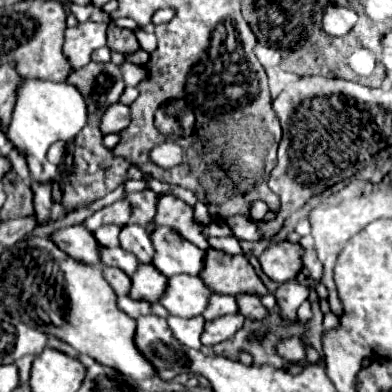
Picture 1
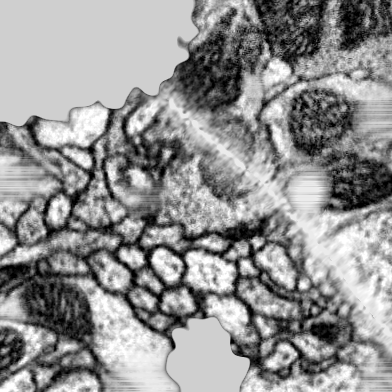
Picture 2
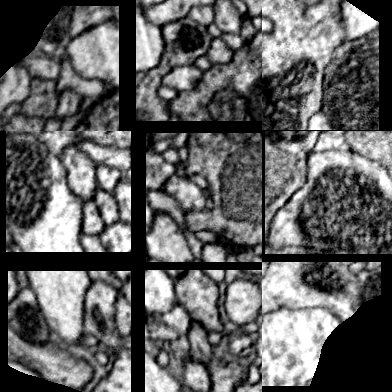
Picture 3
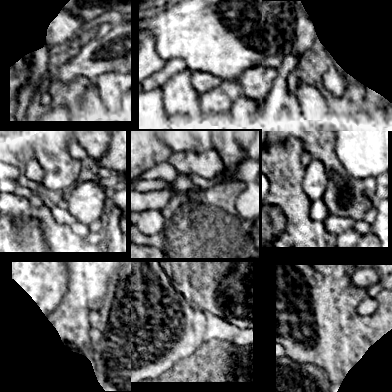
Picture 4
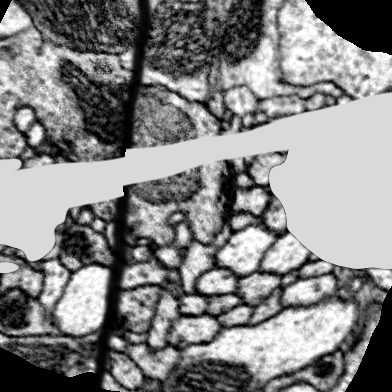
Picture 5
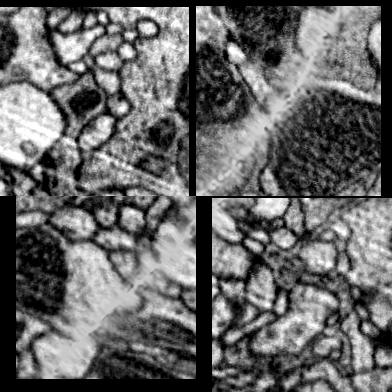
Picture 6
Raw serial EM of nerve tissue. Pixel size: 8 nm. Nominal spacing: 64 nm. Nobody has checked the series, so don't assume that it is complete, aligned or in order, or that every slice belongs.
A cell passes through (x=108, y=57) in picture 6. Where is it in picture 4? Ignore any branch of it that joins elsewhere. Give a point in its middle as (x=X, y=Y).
(x=349, y=239)

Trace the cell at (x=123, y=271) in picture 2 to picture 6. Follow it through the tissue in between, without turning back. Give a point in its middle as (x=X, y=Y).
(x=78, y=224)

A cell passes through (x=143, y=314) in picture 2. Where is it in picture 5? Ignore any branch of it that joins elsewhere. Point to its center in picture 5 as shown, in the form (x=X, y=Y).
(x=266, y=309)

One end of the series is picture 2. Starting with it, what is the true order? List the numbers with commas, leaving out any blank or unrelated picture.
2, 5, 3, 1, 4, 6

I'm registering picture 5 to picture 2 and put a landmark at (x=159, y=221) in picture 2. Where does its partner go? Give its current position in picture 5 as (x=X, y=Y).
(x=180, y=260)

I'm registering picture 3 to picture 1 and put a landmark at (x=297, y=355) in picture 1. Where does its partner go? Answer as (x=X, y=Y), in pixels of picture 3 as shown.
(x=207, y=391)

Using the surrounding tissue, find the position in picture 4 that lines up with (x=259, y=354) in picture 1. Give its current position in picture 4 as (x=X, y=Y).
(x=44, y=114)

